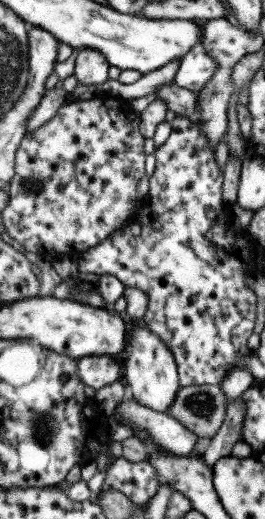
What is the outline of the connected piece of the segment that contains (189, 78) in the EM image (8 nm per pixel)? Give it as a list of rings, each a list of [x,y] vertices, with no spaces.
[[[197,43],[180,60],[173,82],[178,87],[190,91],[200,91],[215,76],[218,69],[218,64],[206,53],[200,43]]]

